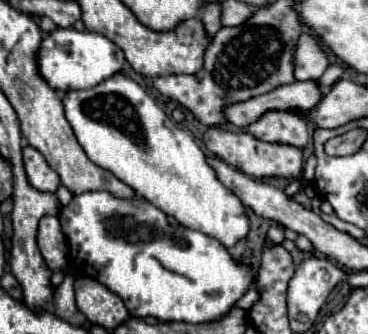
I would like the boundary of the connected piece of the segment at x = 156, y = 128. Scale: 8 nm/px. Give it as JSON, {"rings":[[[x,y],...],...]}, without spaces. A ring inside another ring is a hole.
{"rings":[[[114,74],[94,88],[70,90],[62,104],[66,120],[86,156],[128,184],[136,196],[174,216],[182,226],[216,238],[224,248],[246,240],[250,232],[246,206],[218,180],[190,134],[182,132],[182,144],[176,140],[166,114],[132,78]]]}

